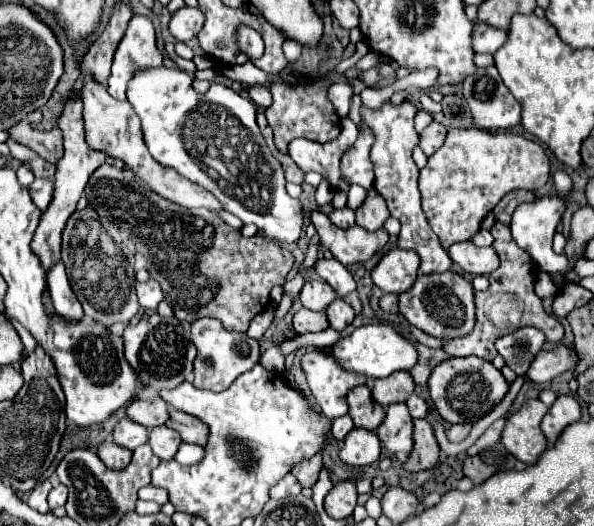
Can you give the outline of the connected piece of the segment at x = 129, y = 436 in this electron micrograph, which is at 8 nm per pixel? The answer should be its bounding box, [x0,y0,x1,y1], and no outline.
[114,419,148,449]

